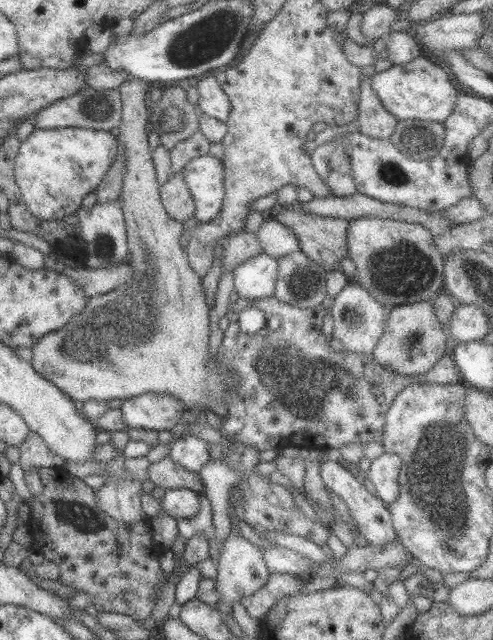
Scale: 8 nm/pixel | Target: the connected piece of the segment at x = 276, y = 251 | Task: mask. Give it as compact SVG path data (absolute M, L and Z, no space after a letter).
M276 220L264 221L254 236L260 242L262 252L275 259L299 251L296 236Z

